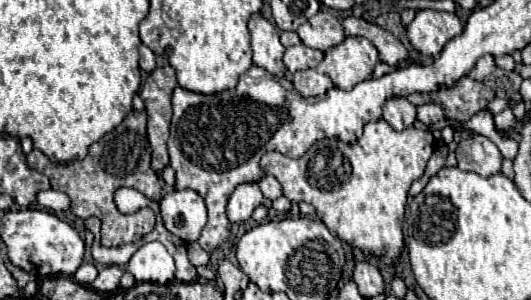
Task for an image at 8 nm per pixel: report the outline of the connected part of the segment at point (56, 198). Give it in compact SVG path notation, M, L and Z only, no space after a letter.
M47 189L47 191L39 191L37 193L37 203L45 209L51 209L51 211L63 211L63 209L69 209L69 197L61 191L55 191L55 189Z

